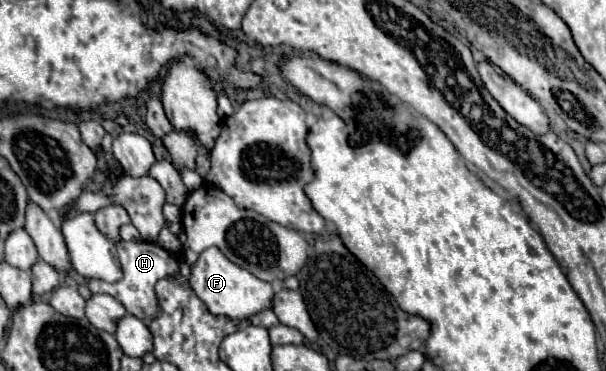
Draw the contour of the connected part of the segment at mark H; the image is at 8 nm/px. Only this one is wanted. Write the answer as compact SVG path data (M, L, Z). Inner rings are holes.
M120 241L118 243L118 249L120 249L120 263L122 263L122 271L124 271L124 277L116 283L106 283L106 281L88 281L88 287L92 293L106 293L106 295L112 295L114 299L118 299L126 311L142 321L152 321L158 311L160 311L160 305L158 305L158 295L154 291L156 283L160 279L170 279L170 277L178 277L178 261L172 257L172 253L168 253L166 249L162 249L160 245L156 243L132 243L132 241Z

